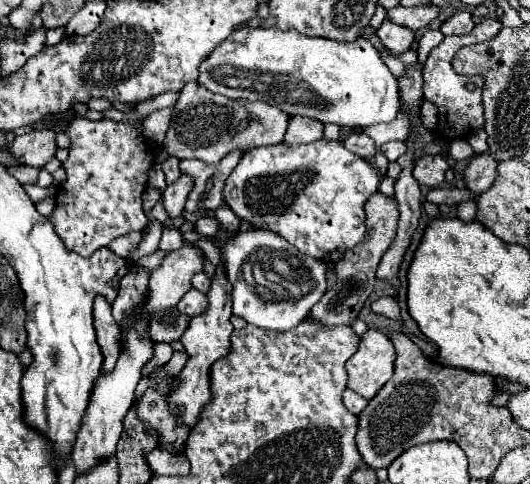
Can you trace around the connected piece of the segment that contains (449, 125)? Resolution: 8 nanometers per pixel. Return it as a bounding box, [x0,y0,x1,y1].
[424,18,502,142]

